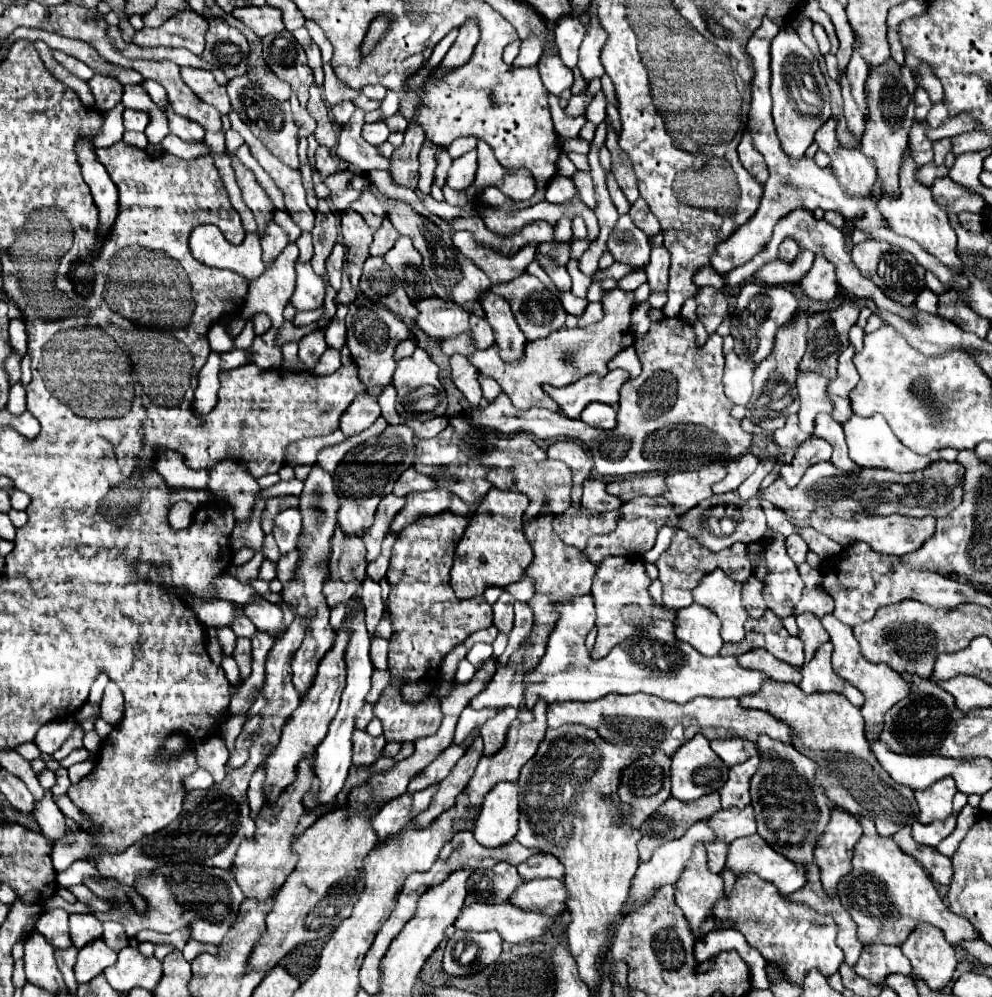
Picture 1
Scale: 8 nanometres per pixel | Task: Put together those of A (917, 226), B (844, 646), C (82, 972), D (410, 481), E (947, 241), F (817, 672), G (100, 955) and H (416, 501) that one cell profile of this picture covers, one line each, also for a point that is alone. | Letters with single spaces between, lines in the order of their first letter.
A E
B
C G
D
F
H

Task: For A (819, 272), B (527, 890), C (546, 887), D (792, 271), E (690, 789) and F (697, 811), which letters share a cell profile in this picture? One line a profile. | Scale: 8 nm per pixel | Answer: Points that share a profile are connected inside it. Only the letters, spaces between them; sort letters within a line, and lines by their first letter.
A
B C
D
E
F

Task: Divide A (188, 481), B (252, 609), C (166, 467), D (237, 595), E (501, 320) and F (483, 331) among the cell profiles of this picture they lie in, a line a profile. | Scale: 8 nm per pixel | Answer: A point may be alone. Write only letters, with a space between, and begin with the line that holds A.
A C
B
D
E
F

